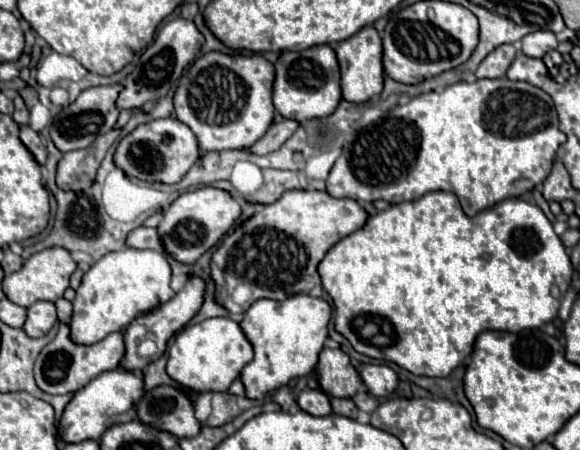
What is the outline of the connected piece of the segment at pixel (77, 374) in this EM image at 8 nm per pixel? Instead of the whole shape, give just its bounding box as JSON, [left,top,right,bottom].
[35,323,125,395]

